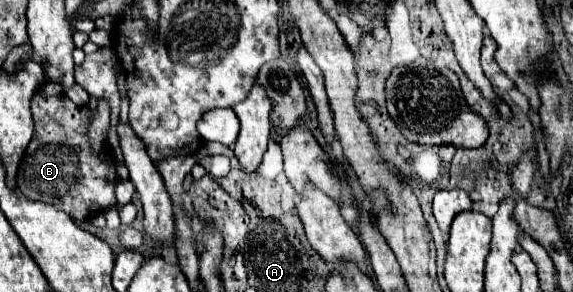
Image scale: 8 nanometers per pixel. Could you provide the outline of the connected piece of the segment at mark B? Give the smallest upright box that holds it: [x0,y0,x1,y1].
[16,97,118,221]

